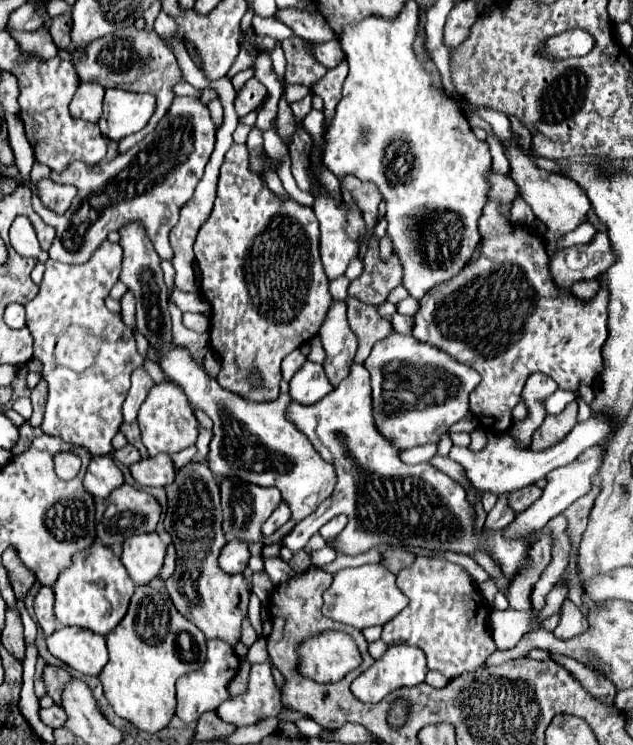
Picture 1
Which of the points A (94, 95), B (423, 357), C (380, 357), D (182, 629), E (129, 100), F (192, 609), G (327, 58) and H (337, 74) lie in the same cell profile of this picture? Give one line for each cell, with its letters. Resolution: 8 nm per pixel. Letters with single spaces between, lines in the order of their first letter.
A
B C
D
E
F
G
H

